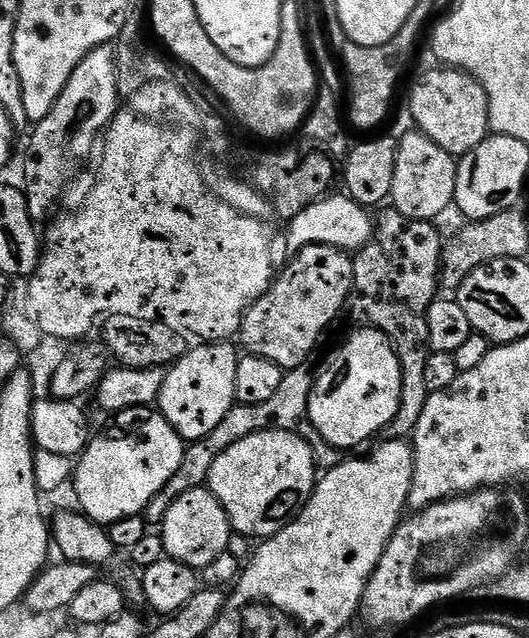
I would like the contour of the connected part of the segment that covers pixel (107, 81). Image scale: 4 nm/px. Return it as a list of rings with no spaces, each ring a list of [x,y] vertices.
[[[105,43],[92,49],[92,53],[88,53],[80,65],[76,65],[72,77],[68,77],[68,85],[64,85],[60,97],[52,105],[52,113],[48,113],[44,121],[33,124],[31,131],[34,132],[26,147],[22,171],[26,174],[24,190],[28,209],[35,221],[51,218],[50,210],[61,197],[70,174],[77,169],[81,159],[89,157],[93,147],[95,150],[100,136],[118,113],[118,99],[120,100],[120,92],[116,51],[111,44]]]

